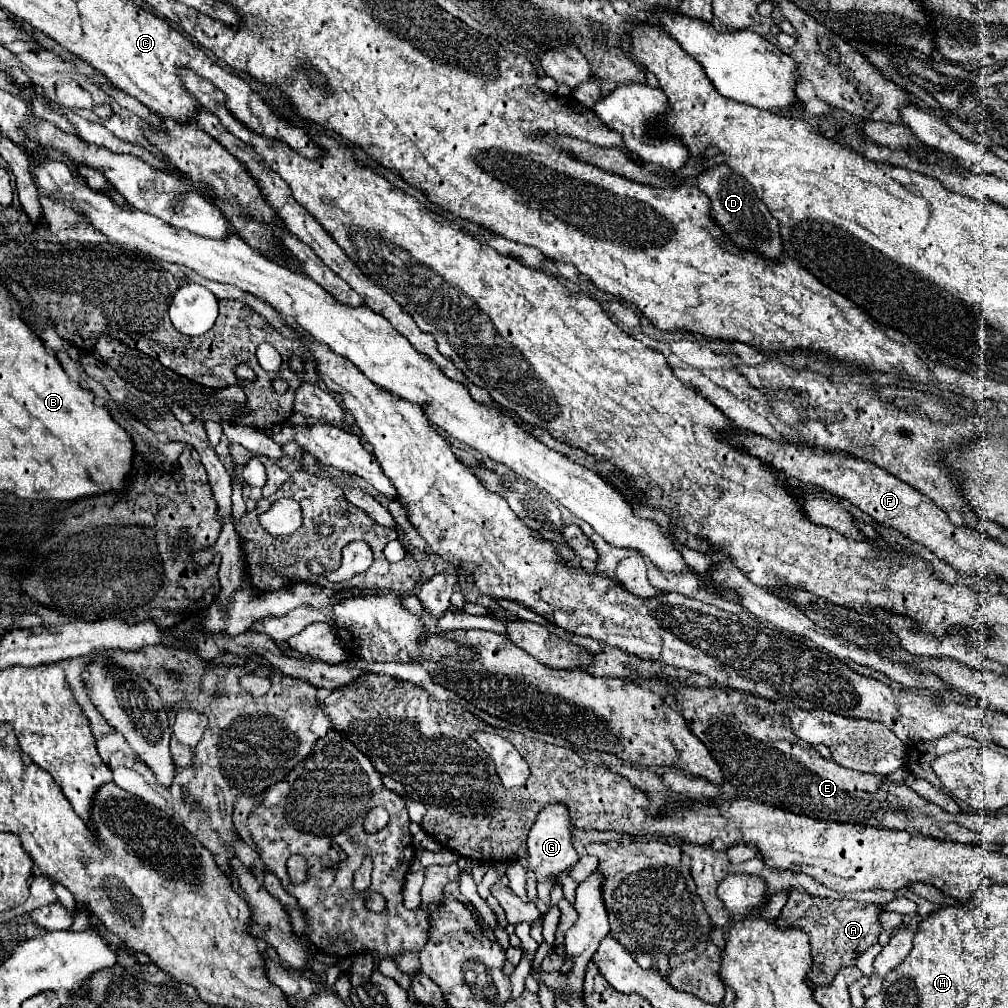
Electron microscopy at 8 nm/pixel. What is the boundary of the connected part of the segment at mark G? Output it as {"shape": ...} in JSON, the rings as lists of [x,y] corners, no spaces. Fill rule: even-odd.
{"shape":[[[554,803],[554,805],[546,805],[546,809],[542,809],[536,817],[536,823],[530,829],[528,835],[528,863],[526,867],[534,871],[536,881],[550,881],[552,887],[554,885],[562,885],[562,875],[568,875],[572,871],[572,867],[578,863],[580,855],[574,851],[572,847],[572,827],[570,827],[570,819],[568,819],[568,811],[562,803]]]}

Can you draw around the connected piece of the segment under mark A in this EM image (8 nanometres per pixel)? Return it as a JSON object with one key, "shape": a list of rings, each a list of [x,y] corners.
{"shape":[[[790,891],[792,901],[784,905],[780,917],[776,919],[778,927],[798,927],[810,935],[812,945],[812,967],[808,979],[814,985],[828,985],[838,969],[850,967],[856,959],[878,943],[878,935],[882,931],[880,915],[884,913],[882,905],[876,903],[862,903],[862,901],[832,901],[822,897],[812,897],[802,891]]]}

